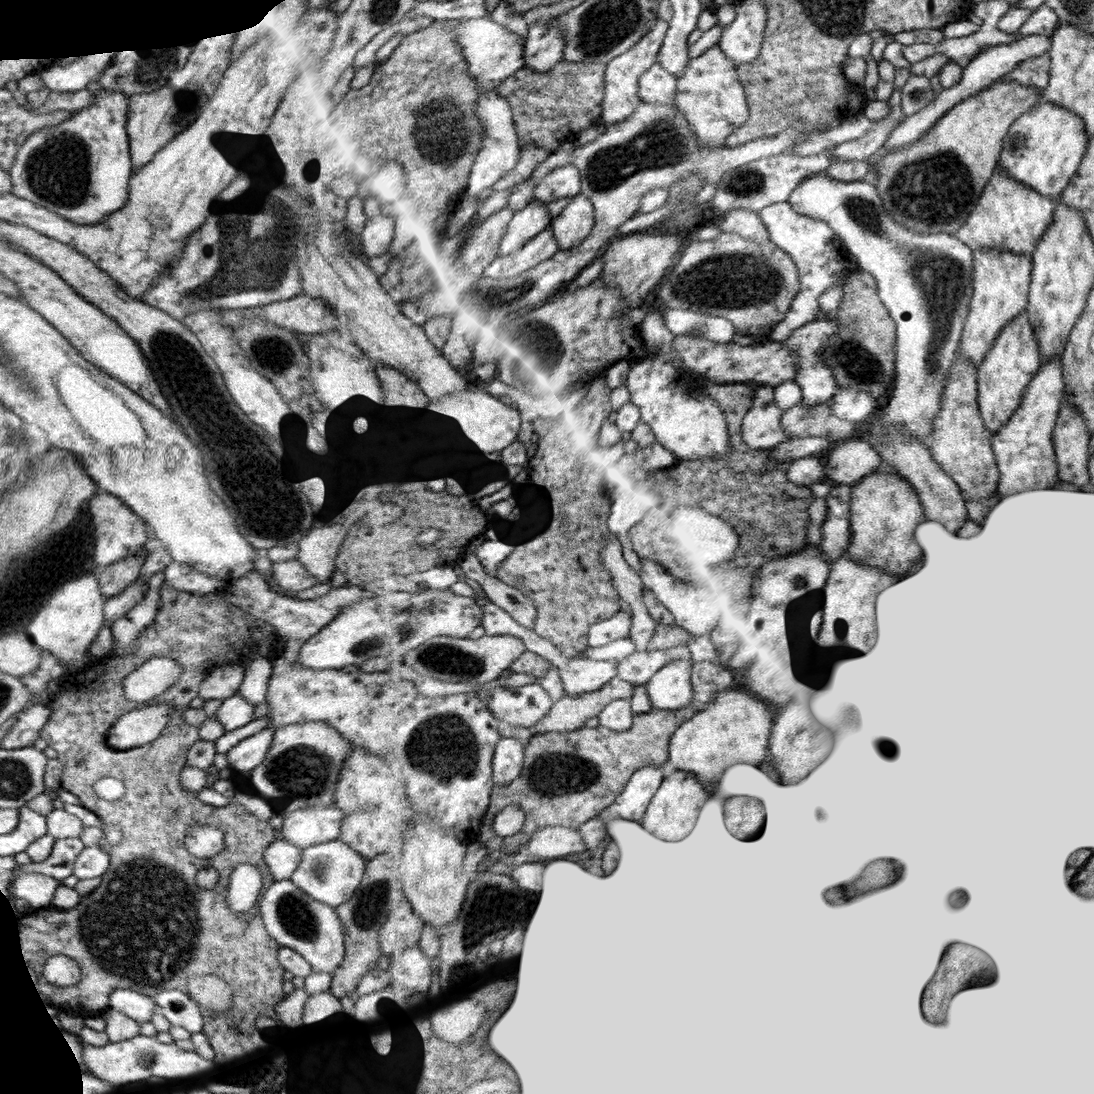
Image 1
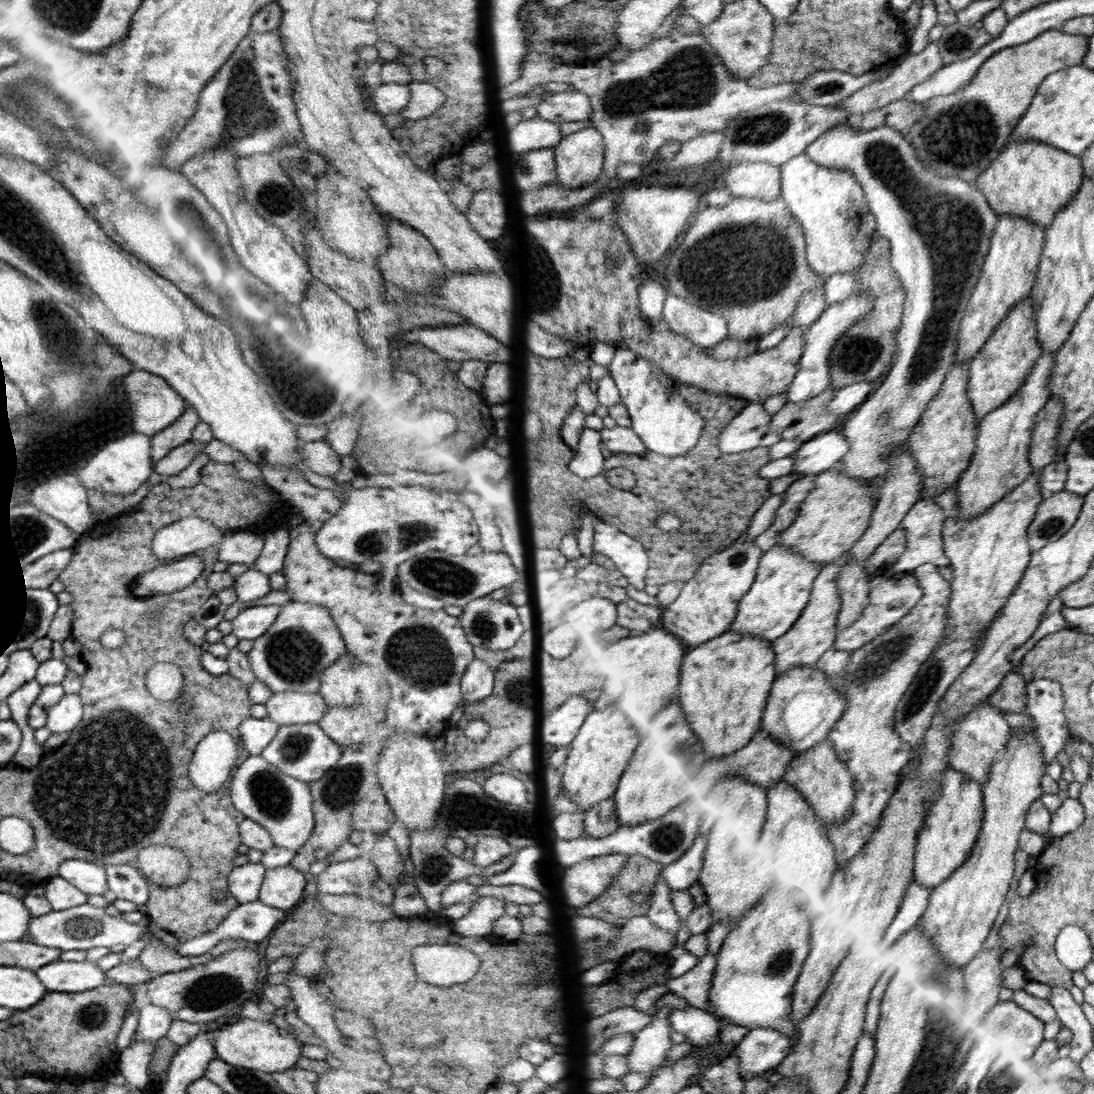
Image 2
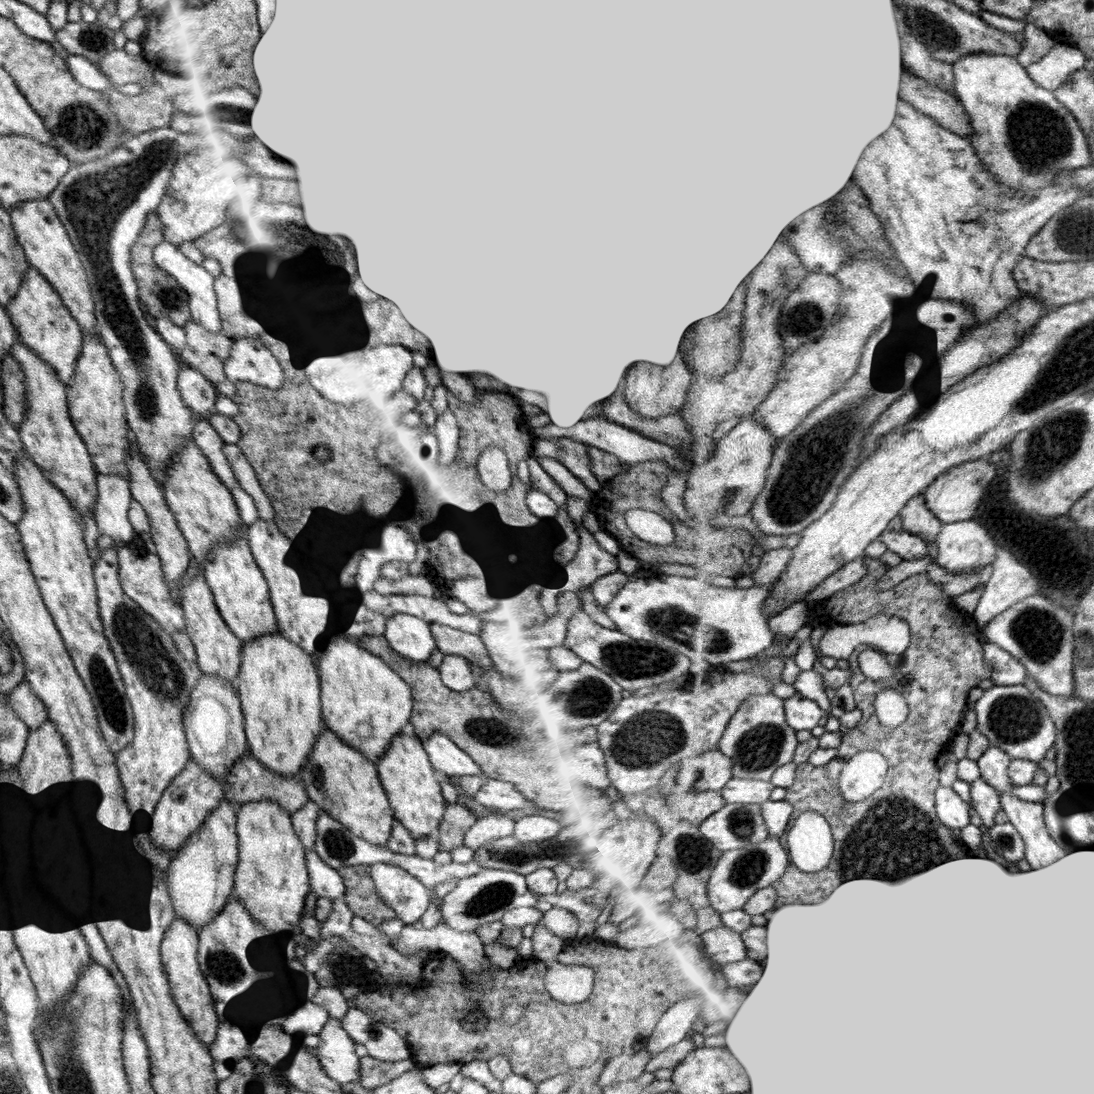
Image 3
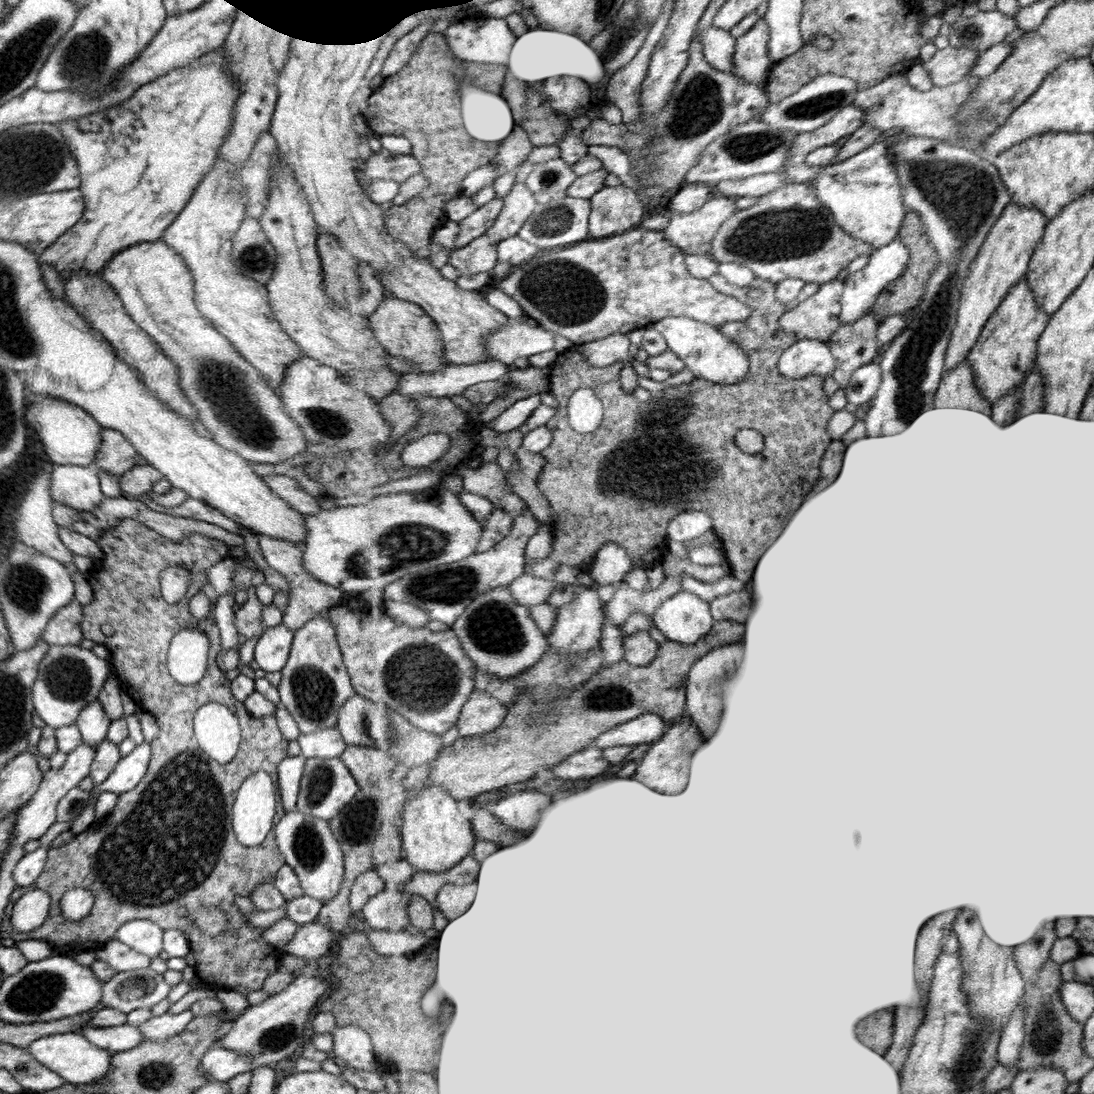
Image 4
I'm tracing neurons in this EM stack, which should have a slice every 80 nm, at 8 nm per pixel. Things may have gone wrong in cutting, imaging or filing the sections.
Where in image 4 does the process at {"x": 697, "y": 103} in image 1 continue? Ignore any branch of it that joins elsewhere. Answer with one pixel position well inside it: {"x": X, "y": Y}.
{"x": 752, "y": 62}

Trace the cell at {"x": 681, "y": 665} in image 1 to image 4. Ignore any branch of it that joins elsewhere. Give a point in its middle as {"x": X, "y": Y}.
{"x": 686, "y": 619}

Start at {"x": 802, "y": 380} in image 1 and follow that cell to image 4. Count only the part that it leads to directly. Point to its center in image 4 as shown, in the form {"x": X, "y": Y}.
{"x": 887, "y": 263}

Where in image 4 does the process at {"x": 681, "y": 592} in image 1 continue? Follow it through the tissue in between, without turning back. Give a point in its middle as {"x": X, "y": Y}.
{"x": 695, "y": 524}

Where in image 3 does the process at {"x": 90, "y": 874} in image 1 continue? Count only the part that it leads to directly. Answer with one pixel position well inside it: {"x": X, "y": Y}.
{"x": 955, "y": 813}

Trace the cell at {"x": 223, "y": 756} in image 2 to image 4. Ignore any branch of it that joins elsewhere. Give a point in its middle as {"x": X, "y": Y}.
{"x": 254, "y": 809}

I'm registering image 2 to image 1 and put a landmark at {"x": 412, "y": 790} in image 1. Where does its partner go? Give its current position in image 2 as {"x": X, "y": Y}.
{"x": 388, "y": 688}

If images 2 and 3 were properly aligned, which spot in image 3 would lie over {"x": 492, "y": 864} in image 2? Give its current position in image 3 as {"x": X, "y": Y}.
{"x": 542, "y": 890}

